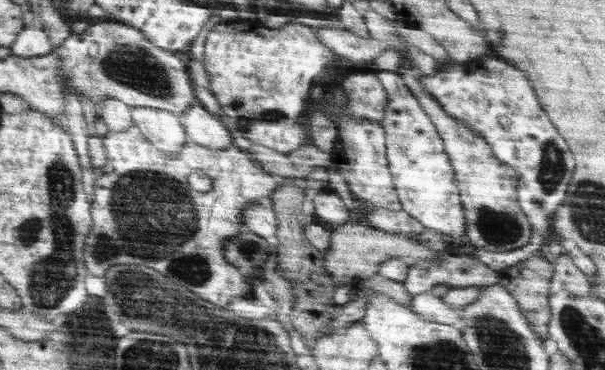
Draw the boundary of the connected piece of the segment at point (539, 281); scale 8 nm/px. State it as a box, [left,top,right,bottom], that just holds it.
[498,252,553,341]

